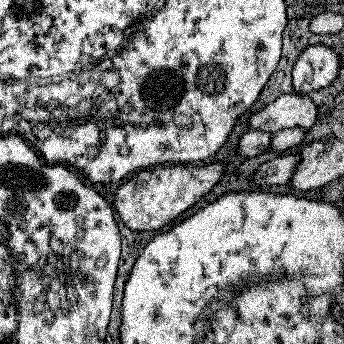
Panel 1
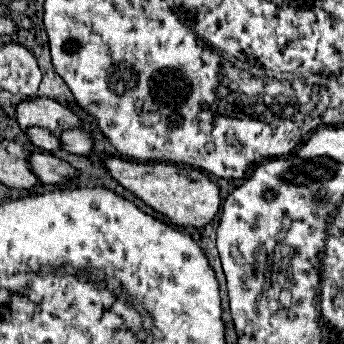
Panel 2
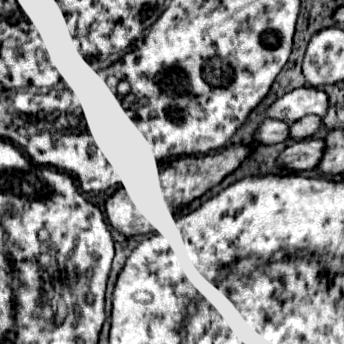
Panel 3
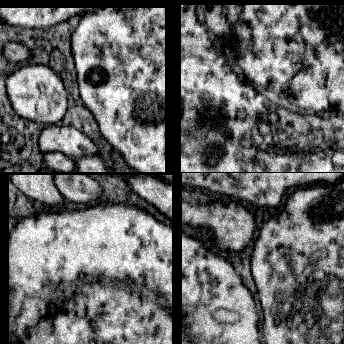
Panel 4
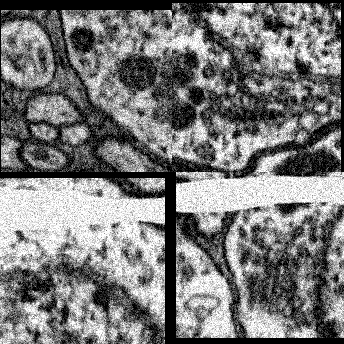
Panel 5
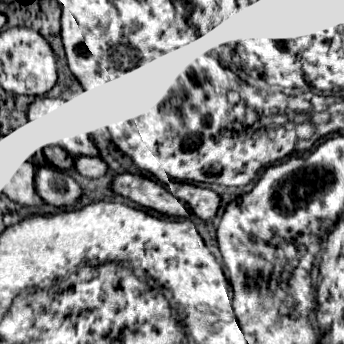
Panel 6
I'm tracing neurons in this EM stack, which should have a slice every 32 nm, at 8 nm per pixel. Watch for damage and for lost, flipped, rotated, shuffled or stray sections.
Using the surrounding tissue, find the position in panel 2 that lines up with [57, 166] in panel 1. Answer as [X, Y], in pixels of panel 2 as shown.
[277, 160]

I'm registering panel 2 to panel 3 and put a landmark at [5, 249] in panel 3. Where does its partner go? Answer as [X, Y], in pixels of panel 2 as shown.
[324, 235]

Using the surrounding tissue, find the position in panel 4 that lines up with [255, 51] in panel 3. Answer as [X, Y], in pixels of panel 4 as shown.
[112, 88]

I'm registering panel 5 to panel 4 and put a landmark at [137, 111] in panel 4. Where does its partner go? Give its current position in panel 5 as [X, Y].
[125, 75]

